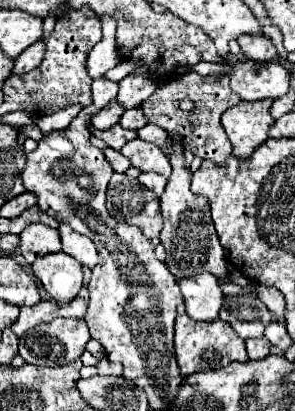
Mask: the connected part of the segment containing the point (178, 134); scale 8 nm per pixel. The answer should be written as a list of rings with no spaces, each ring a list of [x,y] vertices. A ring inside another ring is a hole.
[[[195,71],[173,77],[167,81],[167,85],[159,85],[157,91],[141,103],[143,115],[147,123],[159,125],[163,131],[169,133],[169,137],[175,137],[181,141],[185,151],[191,151],[199,159],[209,159],[215,165],[225,163],[225,159],[231,155],[233,147],[231,141],[225,135],[225,129],[221,125],[221,113],[237,105],[241,99],[235,97],[229,89],[229,77],[219,75],[219,77],[203,77]],[[189,97],[195,103],[193,111],[181,111],[179,103],[181,99]]]

